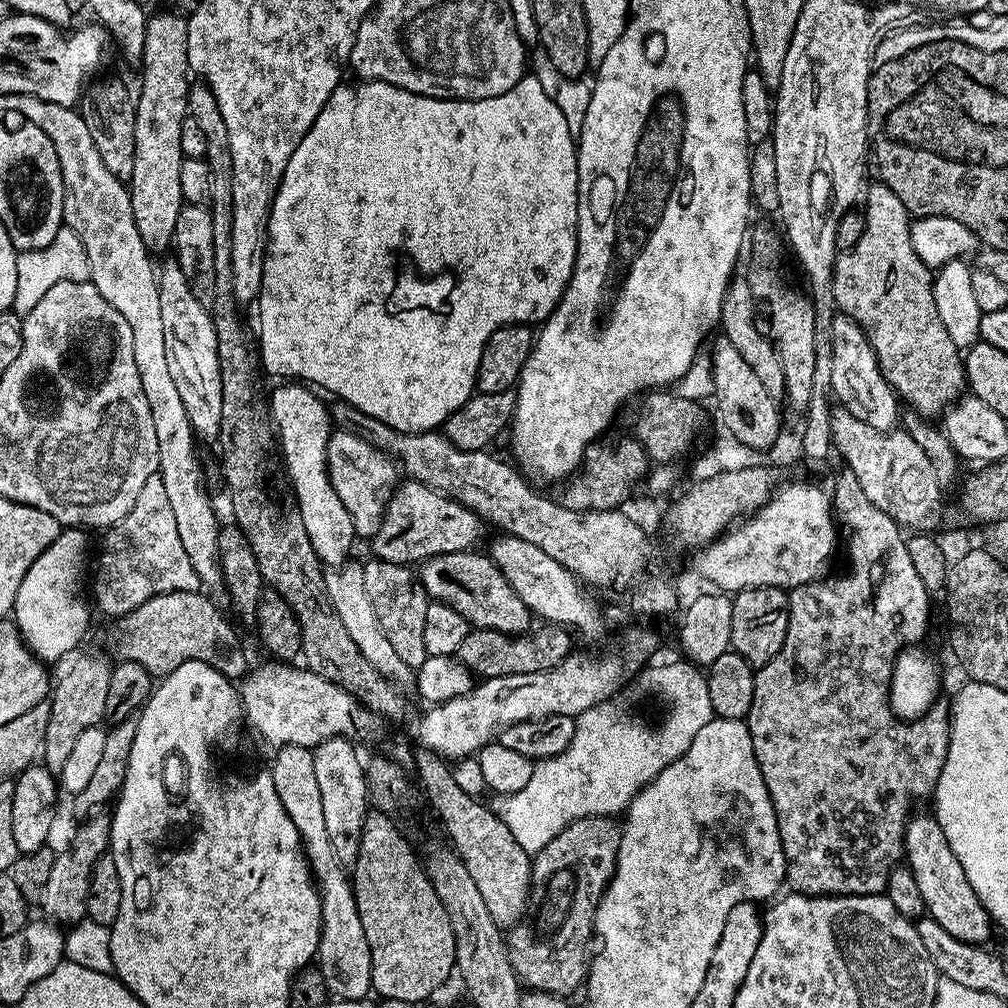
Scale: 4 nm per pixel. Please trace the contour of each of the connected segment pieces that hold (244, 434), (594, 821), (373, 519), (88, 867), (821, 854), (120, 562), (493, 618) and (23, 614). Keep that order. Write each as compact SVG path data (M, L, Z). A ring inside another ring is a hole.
M196 82L188 90L188 115L198 122L202 129L202 135L206 137L206 159L210 170L210 194L206 201L206 207L210 212L210 223L214 229L214 302L211 306L212 321L214 322L214 334L218 338L218 370L222 374L222 422L220 423L220 464L224 467L224 482L228 486L228 496L232 499L231 519L242 530L244 537L250 542L250 550L254 550L254 558L258 558L258 570L262 574L265 585L271 591L282 594L294 610L298 618L298 626L302 630L302 660L311 671L316 672L322 678L342 686L342 690L350 693L361 706L375 712L381 718L396 716L404 708L404 700L400 697L401 689L392 681L387 680L366 658L362 658L362 650L354 646L346 626L334 614L334 606L328 597L326 582L324 581L325 569L318 554L307 537L300 513L295 507L279 508L272 501L268 493L268 432L264 429L266 416L256 405L256 368L258 372L258 352L248 341L248 332L244 329L244 320L240 317L241 309L234 298L232 279L234 270L230 262L230 250L232 249L232 203L234 202L234 162L230 158L230 134L226 134L226 122L222 122L222 110L218 110L218 102L214 98L211 88L203 82Z
M583 816L570 822L570 826L562 830L562 834L550 838L550 842L546 842L546 846L542 846L542 850L538 850L531 857L530 900L534 907L527 918L521 920L519 924L513 924L506 932L508 957L512 969L525 989L553 992L556 996L567 997L568 992L574 991L579 984L581 987L587 981L590 963L588 943L593 943L594 940L596 907L599 906L600 895L608 887L608 881L616 869L621 831L621 825L613 817Z
M336 430L331 433L326 446L326 462L330 482L333 483L334 491L346 506L346 510L349 511L350 518L353 519L357 537L371 538L378 530L380 520L384 516L384 505L387 504L388 497L397 487L397 461L381 448L367 444L352 432Z
M97 811L89 815L81 824L84 825L77 830L68 852L61 851L57 855L54 866L50 870L50 878L42 890L42 898L38 901L39 907L44 907L43 915L60 926L73 926L87 917L92 868L110 848L112 817L107 811Z
M841 470L837 474L836 485L830 488L830 499L839 531L848 532L848 560L852 563L852 572L844 572L841 576L828 574L788 592L786 642L782 642L782 650L778 650L778 654L774 654L774 658L770 658L766 666L755 669L754 702L748 711L746 723L752 739L754 759L760 767L768 791L767 796L772 800L772 812L780 831L779 843L784 851L788 871L787 887L793 893L802 896L874 896L883 893L888 885L890 870L897 867L904 856L904 828L913 811L912 803L923 796L931 797L936 791L936 783L946 762L952 721L947 703L936 702L924 715L909 721L896 716L889 704L892 668L897 656L905 646L920 642L928 628L930 593L926 586L922 586L922 578L918 578L914 570L905 533L899 524L895 524L886 514L882 514L882 510L878 510L878 506L874 506L874 502L866 498L862 491L862 482L858 482L858 478L854 478L850 471Z
M157 474L146 478L146 486L142 486L142 494L138 494L138 502L111 528L103 533L104 541L100 544L100 565L96 568L96 581L91 581L90 592L96 595L96 604L111 618L119 618L142 606L155 596L167 592L194 592L201 587L198 574L182 547L182 537L178 535L178 522L174 522L174 509L170 506L170 497L166 494L166 485Z
M476 550L455 552L423 561L418 568L419 586L433 601L458 610L458 614L462 614L472 628L489 628L505 632L508 636L527 633L534 624L532 613L522 598L514 594L510 582L506 582L502 570L498 570L491 555L479 556L478 553Z
M68 526L26 570L22 586L18 586L18 598L12 612L14 623L28 649L39 660L60 660L67 652L75 653L80 639L88 632L88 604L80 595L86 592L84 567L88 564L89 533L79 526Z

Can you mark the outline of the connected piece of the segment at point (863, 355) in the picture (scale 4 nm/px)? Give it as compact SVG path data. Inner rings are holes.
M843 314L837 315L834 324L834 368L831 395L839 401L854 418L862 418L866 426L874 426L879 432L895 429L898 424L896 404L898 397L886 382L882 370L878 366L878 358L870 346L864 331Z

